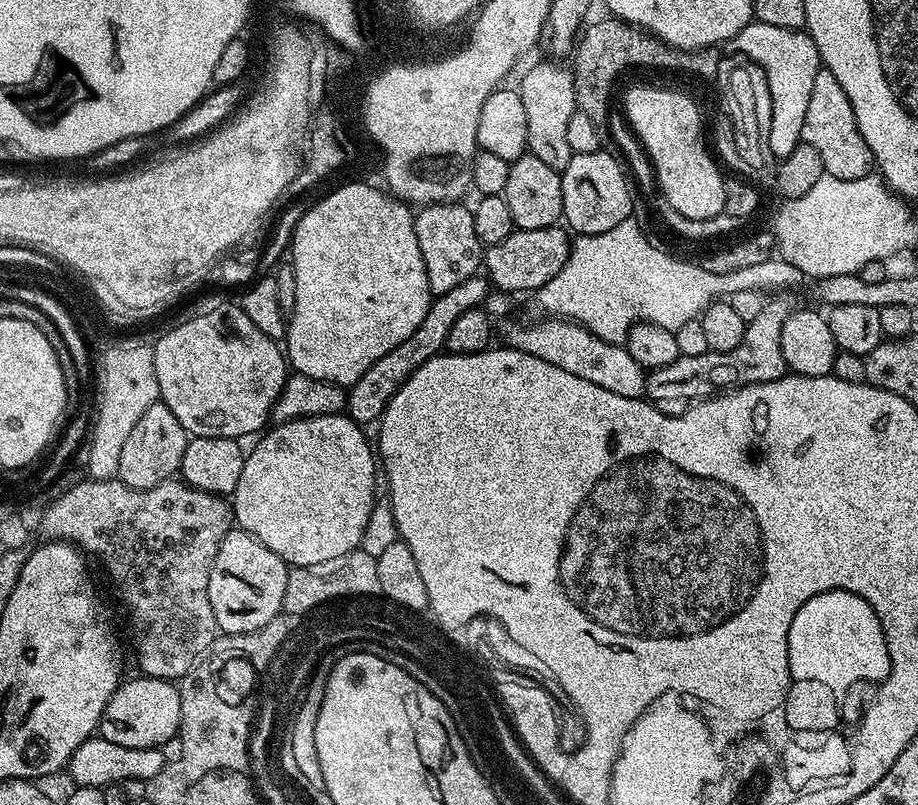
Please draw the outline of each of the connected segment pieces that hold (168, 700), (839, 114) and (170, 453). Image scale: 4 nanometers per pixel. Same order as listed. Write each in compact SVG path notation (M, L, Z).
M143 674L137 677L137 680L125 679L110 702L106 702L98 732L110 742L118 742L118 746L160 748L179 730L176 717L180 710L180 689L171 680L159 680Z
M821 67L818 78L814 78L814 94L810 94L810 106L806 106L806 122L802 122L800 138L818 150L824 171L829 176L853 180L873 171L872 151L866 146L866 138L862 138L862 130L858 130L850 98L846 98L842 82L838 82L826 67Z
M157 402L138 418L138 426L130 430L130 438L126 438L126 446L122 446L122 458L118 458L116 476L131 488L153 488L164 480L173 479L180 471L182 454L186 454L189 439L178 418L170 414L165 404Z

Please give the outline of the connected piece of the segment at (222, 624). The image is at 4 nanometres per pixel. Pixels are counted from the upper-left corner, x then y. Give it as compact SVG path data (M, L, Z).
M243 530L228 532L226 538L222 538L222 546L218 546L218 554L214 554L214 566L210 566L208 589L217 629L230 636L243 636L250 632L259 632L275 616L281 615L289 569L289 565L284 563L281 556L274 554L274 550L262 546L262 542L258 542L248 532Z

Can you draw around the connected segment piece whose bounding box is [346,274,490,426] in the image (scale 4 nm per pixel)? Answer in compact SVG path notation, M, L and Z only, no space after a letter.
M477 274L466 278L466 282L454 286L454 290L446 290L446 294L435 297L432 305L426 310L426 318L422 326L418 326L418 330L414 330L414 334L410 334L406 342L394 346L390 354L378 358L378 362L374 362L374 366L370 366L370 370L366 370L366 374L362 374L362 378L358 378L358 382L354 382L347 389L346 415L355 424L375 425L386 410L390 398L394 398L396 391L412 377L414 370L418 370L418 366L422 366L430 358L441 355L445 351L444 343L446 334L450 334L450 326L454 326L456 319L466 314L466 310L481 307L485 303L483 300L487 298L488 292L490 293L489 281L483 275Z

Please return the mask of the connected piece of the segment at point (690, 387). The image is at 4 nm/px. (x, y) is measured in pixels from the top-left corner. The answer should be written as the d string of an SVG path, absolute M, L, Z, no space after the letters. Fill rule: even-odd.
M769 299L759 311L758 318L747 323L746 334L742 338L742 342L738 342L738 346L734 346L734 350L723 354L699 356L698 358L680 356L674 362L670 362L670 366L651 369L644 382L647 399L652 402L661 402L660 400L696 402L701 398L723 394L734 388L745 388L747 384L761 384L762 382L774 382L782 379L786 374L784 359L782 358L782 322L786 322L789 311L790 305L786 301L771 301Z

